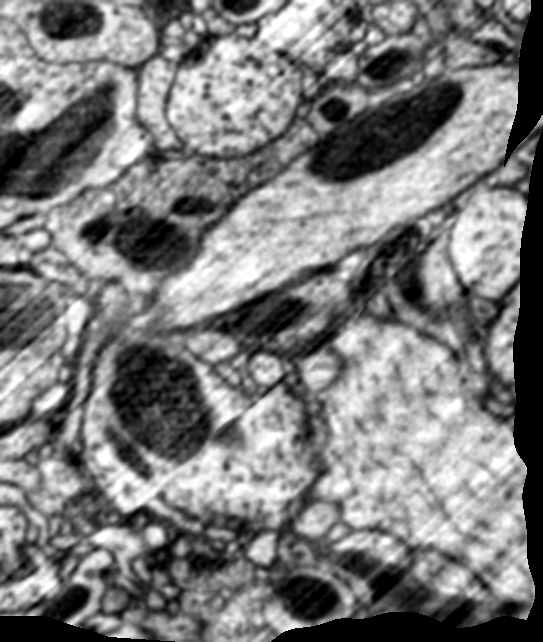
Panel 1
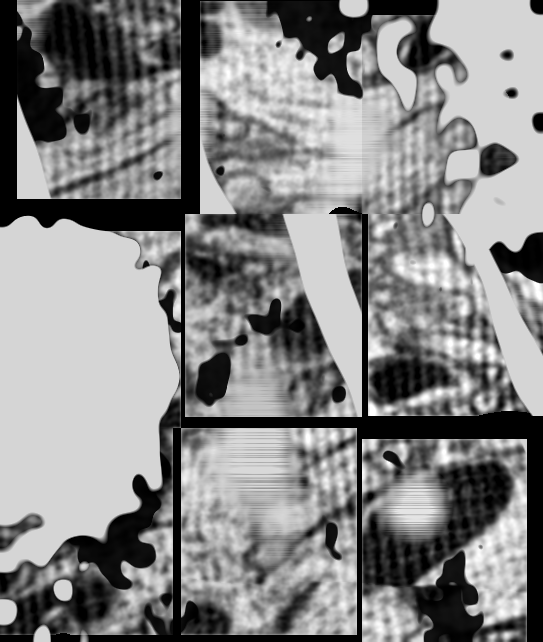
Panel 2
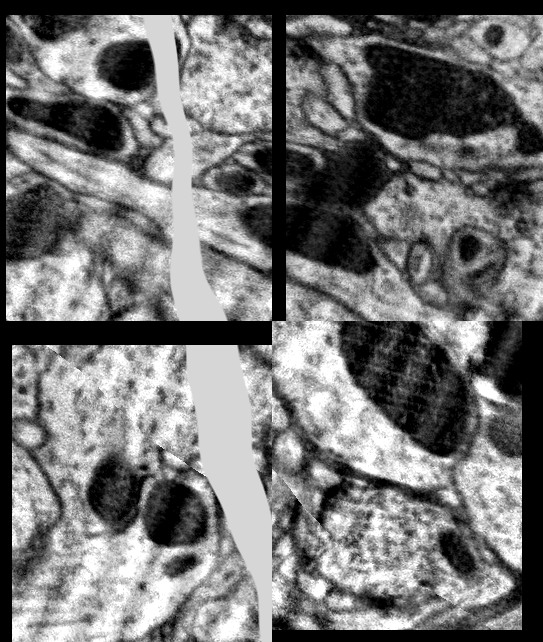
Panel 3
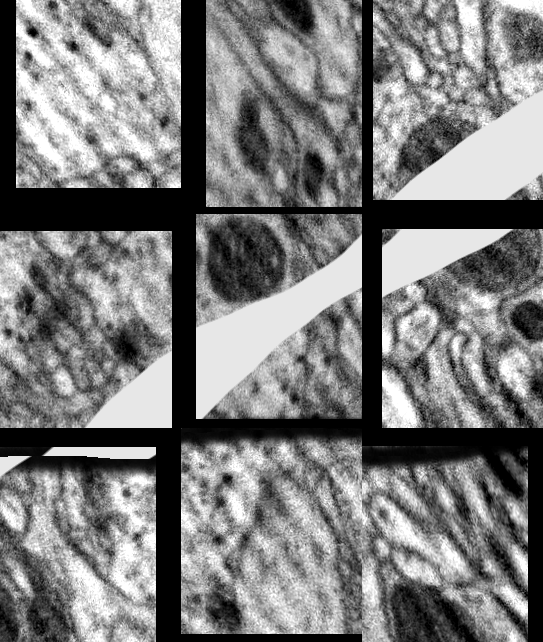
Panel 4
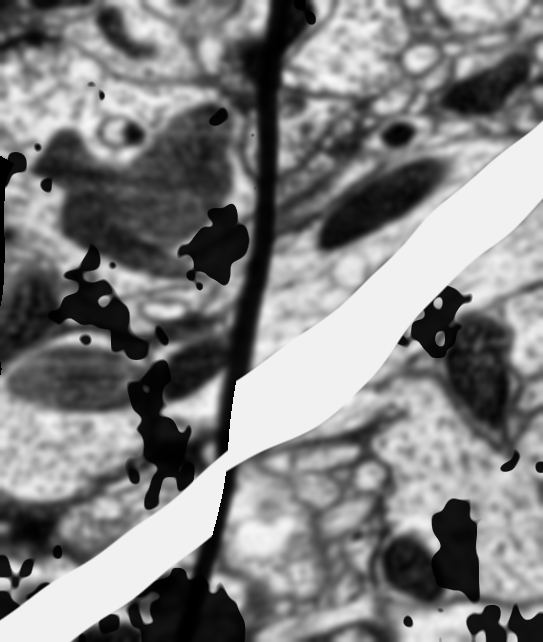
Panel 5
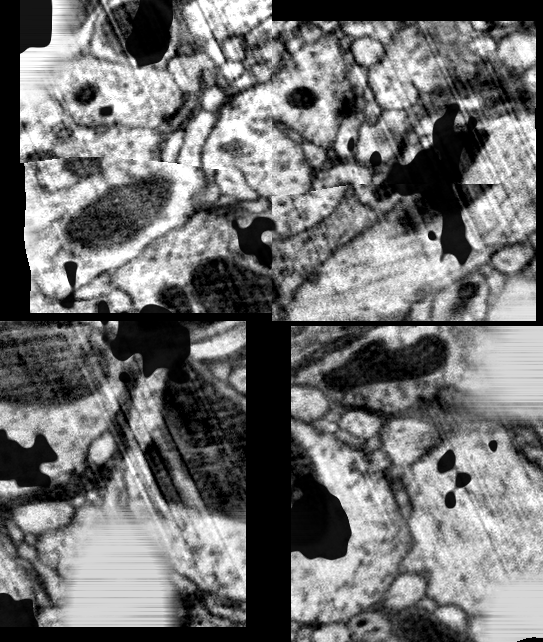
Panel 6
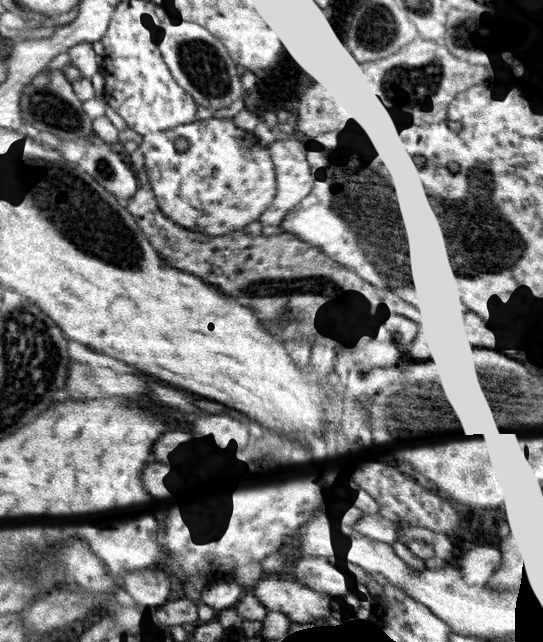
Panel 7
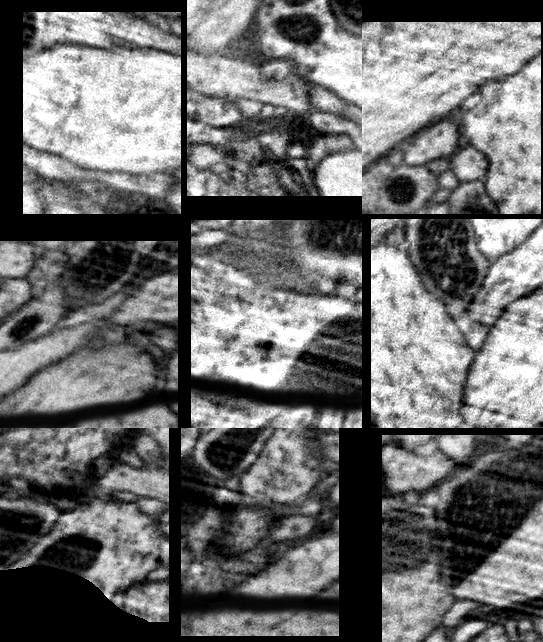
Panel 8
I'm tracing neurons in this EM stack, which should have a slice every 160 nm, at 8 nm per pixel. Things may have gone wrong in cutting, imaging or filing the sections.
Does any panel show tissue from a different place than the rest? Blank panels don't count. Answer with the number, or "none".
4

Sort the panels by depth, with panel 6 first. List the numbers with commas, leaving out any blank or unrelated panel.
6, 1, 7, 5, 8, 2, 3

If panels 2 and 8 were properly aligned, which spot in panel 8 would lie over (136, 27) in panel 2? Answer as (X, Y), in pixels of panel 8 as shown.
(254, 500)

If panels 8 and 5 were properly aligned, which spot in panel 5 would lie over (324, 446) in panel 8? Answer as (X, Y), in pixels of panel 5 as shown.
(367, 53)

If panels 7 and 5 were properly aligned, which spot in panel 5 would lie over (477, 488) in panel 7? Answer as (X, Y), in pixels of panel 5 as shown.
(51, 487)

